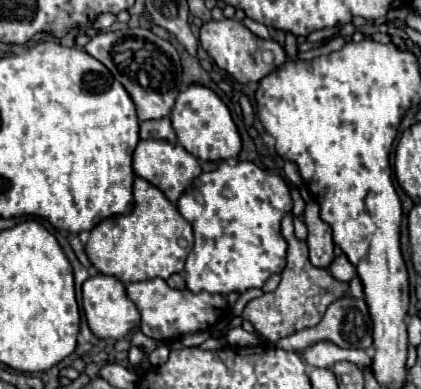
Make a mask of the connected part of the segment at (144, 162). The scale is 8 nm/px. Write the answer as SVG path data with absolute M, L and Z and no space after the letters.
M139 141L135 153L133 153L133 171L137 177L149 181L157 189L163 191L163 195L171 201L177 203L177 199L191 187L193 179L201 175L201 165L197 157L193 157L189 151L185 151L179 143L169 143L169 141Z

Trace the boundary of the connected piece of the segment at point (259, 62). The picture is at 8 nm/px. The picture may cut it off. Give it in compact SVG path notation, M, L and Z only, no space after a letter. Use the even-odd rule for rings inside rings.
M223 19L223 21L207 21L201 27L201 45L203 49L213 57L219 69L227 71L235 81L239 83L257 83L265 75L269 75L275 67L283 65L287 61L287 51L277 41L267 41L257 35L253 35L241 21L235 19ZM263 51L273 53L273 63L263 63Z

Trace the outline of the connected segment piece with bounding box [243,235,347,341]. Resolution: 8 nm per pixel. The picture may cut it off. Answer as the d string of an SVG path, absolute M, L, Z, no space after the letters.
M289 237L286 265L281 273L281 283L275 291L265 293L257 299L251 299L243 309L243 319L251 321L255 331L269 341L277 341L293 335L303 328L315 327L325 315L327 307L347 291L347 283L335 281L327 269L313 267L309 261L308 247L305 241Z

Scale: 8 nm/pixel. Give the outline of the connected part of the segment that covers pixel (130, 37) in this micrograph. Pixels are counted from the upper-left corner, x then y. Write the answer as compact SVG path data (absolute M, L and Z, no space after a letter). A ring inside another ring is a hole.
M121 27L97 33L83 49L91 57L101 61L111 71L111 75L127 89L133 103L137 105L139 121L163 119L171 113L177 95L183 91L183 69L179 53L169 41L159 39L149 29Z

